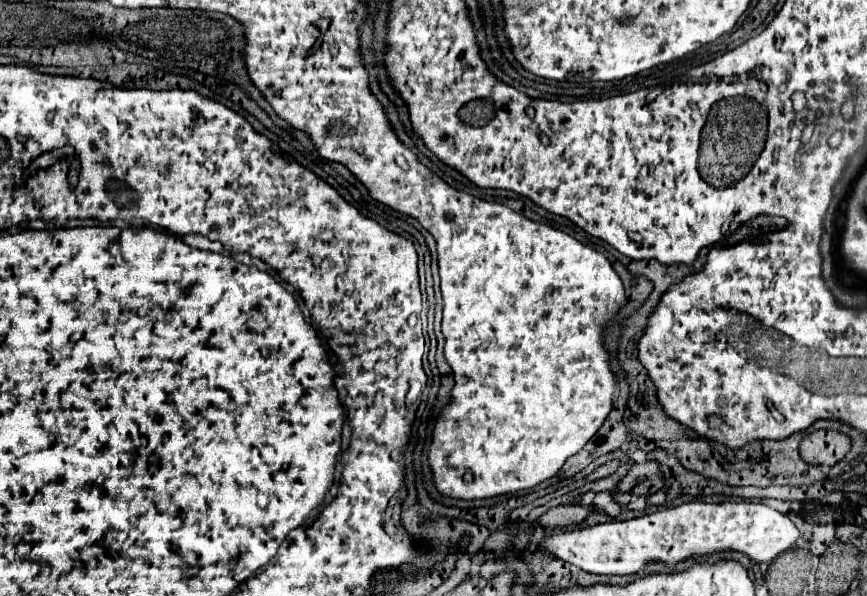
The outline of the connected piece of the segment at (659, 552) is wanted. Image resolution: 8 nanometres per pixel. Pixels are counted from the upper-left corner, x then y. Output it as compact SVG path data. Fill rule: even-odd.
M690 501L678 507L668 507L658 513L650 513L644 517L636 517L630 521L612 521L612 523L598 523L584 529L564 531L550 537L544 537L538 545L538 551L572 563L588 573L596 575L628 575L638 573L644 569L648 561L664 561L664 563L678 563L682 559L694 557L694 555L710 555L714 551L726 551L734 549L740 553L746 553L752 563L770 563L780 553L794 547L794 541L800 537L796 525L776 509L766 507L764 503L754 501L722 501L722 503L702 503L702 501Z

